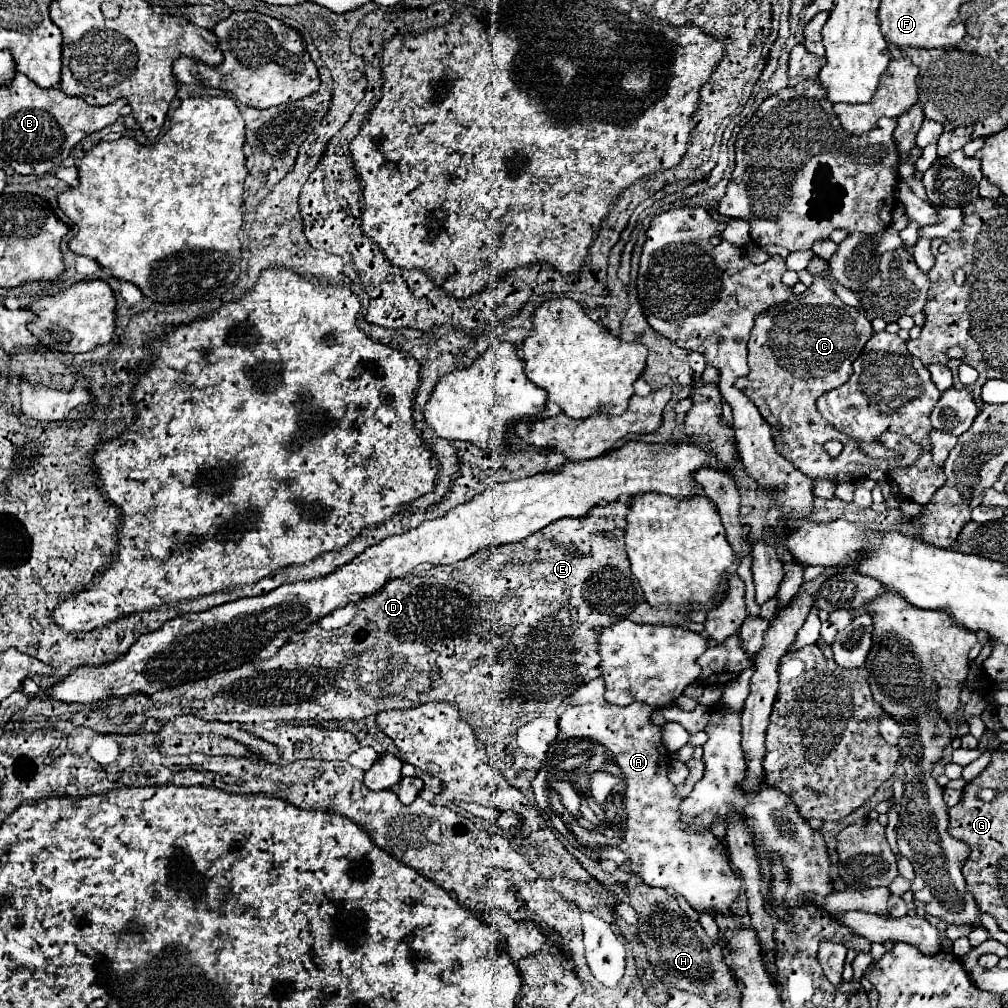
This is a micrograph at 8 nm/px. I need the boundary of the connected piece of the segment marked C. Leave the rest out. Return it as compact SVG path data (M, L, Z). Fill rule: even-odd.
M816 279L812 283L812 287L808 287L804 291L804 295L790 297L788 301L784 301L784 311L782 311L782 303L778 303L772 309L768 309L756 317L756 323L752 327L750 341L748 341L750 373L748 373L748 385L746 385L744 393L758 407L764 421L772 427L770 431L772 431L772 439L774 439L778 453L810 479L828 479L838 485L844 481L852 483L852 481L866 479L870 469L882 469L886 473L894 467L894 461L868 459L858 449L856 441L852 441L850 437L846 437L838 429L834 429L816 409L816 399L822 393L832 391L850 379L852 363L856 361L856 357L860 355L862 347L872 337L872 333L874 333L874 329L872 329L868 317L864 313L860 313L856 307L842 303L838 299L838 295L834 293L832 285L828 283L828 279ZM830 439L838 439L844 445L844 451L834 459L828 453L824 453L824 449L822 449L822 445Z

